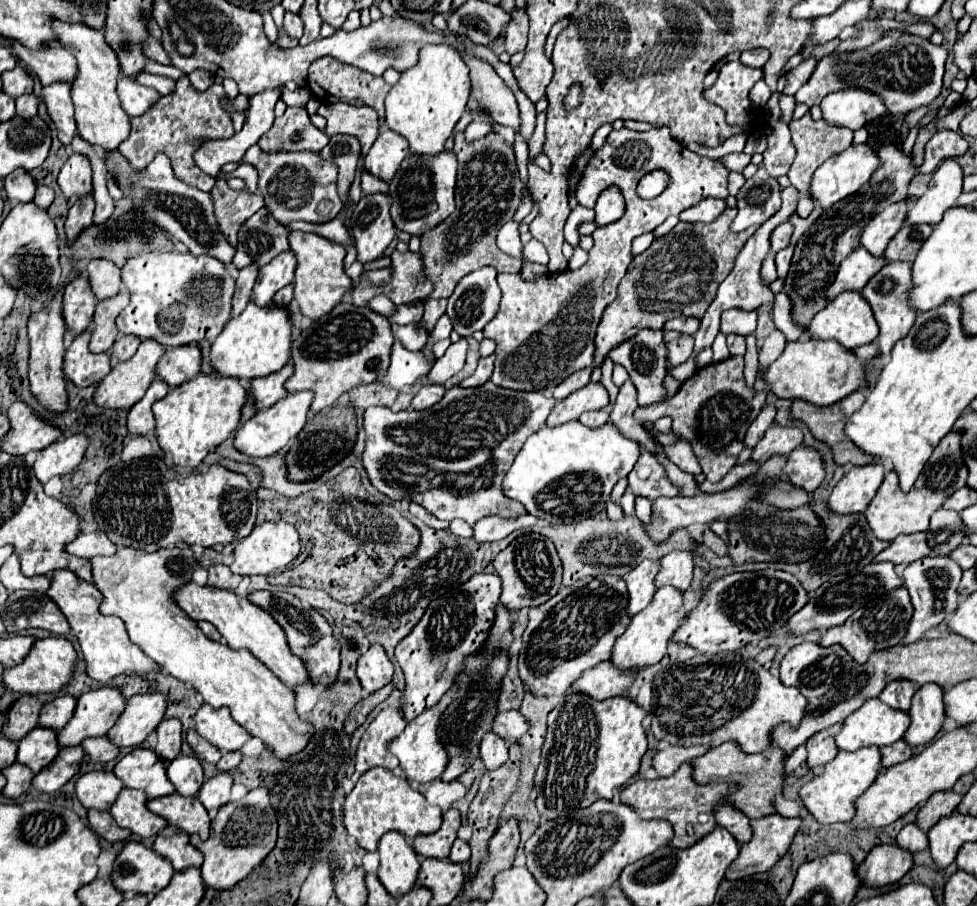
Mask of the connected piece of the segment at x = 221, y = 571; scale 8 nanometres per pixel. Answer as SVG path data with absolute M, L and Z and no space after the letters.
M215 565L209 569L209 585L219 589L235 589L241 581L241 575L235 575L225 565Z

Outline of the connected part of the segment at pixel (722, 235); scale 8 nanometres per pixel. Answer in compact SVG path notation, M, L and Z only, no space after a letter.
M725 209L713 223L677 223L671 233L655 239L647 251L637 255L629 265L627 275L619 283L617 299L605 309L595 335L595 365L607 357L607 353L635 335L643 327L661 329L673 317L701 317L711 301L719 283L727 277L735 263L735 255L743 249L743 243L755 233L757 227L749 227L743 233L729 229L737 209Z

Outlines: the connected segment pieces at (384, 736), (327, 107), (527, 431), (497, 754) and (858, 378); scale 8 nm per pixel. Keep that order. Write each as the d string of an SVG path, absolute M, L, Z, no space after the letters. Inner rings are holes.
M399 701L393 707L385 707L369 725L367 733L363 735L357 755L355 755L355 771L365 773L371 767L385 767L385 769L395 769L399 763L395 755L391 755L385 745L387 741L395 739L407 725L407 721L399 715L399 707L403 703Z
M323 103L319 111L327 119L327 133L355 135L361 143L361 155L365 157L375 137L379 135L379 121L373 107L353 107L347 103Z
M487 381L485 385L475 389L453 387L435 407L425 411L405 409L393 413L389 407L367 407L363 413L363 427L367 435L363 467L371 479L371 485L387 495L391 501L409 499L423 505L437 519L463 519L471 527L483 517L517 519L525 515L527 509L521 503L515 503L515 499L507 499L503 495L503 475L509 471L515 455L519 453L527 437L545 425L553 405L555 399L545 397L541 391L511 391L495 387L491 381ZM393 459L425 463L429 469L433 469L433 477L417 477L417 465L393 465Z
M487 733L483 737L479 757L485 761L489 771L501 767L509 759L509 749L505 745L505 739L499 739L499 735L495 735L495 733Z
M805 339L805 341L789 341L785 351L773 361L767 369L761 371L761 379L771 387L777 397L785 399L803 399L813 405L831 405L849 393L861 389L865 385L863 363L857 361L853 351L847 351L843 345L835 341L821 339Z

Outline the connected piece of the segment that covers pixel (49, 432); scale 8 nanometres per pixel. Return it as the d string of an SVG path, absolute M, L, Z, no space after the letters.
M21 399L11 403L7 415L11 421L11 429L7 439L3 441L3 451L11 455L27 455L29 451L39 451L63 437L63 431L59 431L59 427L39 417Z

